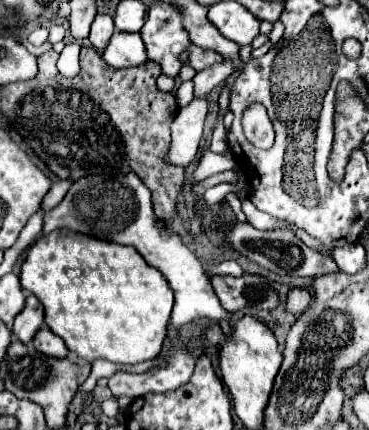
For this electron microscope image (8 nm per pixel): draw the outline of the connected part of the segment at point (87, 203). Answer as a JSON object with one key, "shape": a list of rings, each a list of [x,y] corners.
{"shape":[[[124,174],[118,176],[116,180],[102,176],[88,176],[74,182],[64,200],[44,216],[42,232],[48,234],[56,228],[68,228],[108,242],[134,246],[146,260],[146,264],[160,270],[170,288],[174,290],[174,310],[172,310],[174,328],[180,328],[194,318],[208,318],[216,322],[222,318],[226,320],[230,318],[230,312],[222,308],[218,296],[212,292],[210,280],[204,274],[198,258],[182,244],[176,232],[172,232],[164,222],[156,220],[150,202],[150,190],[134,174]]]}

